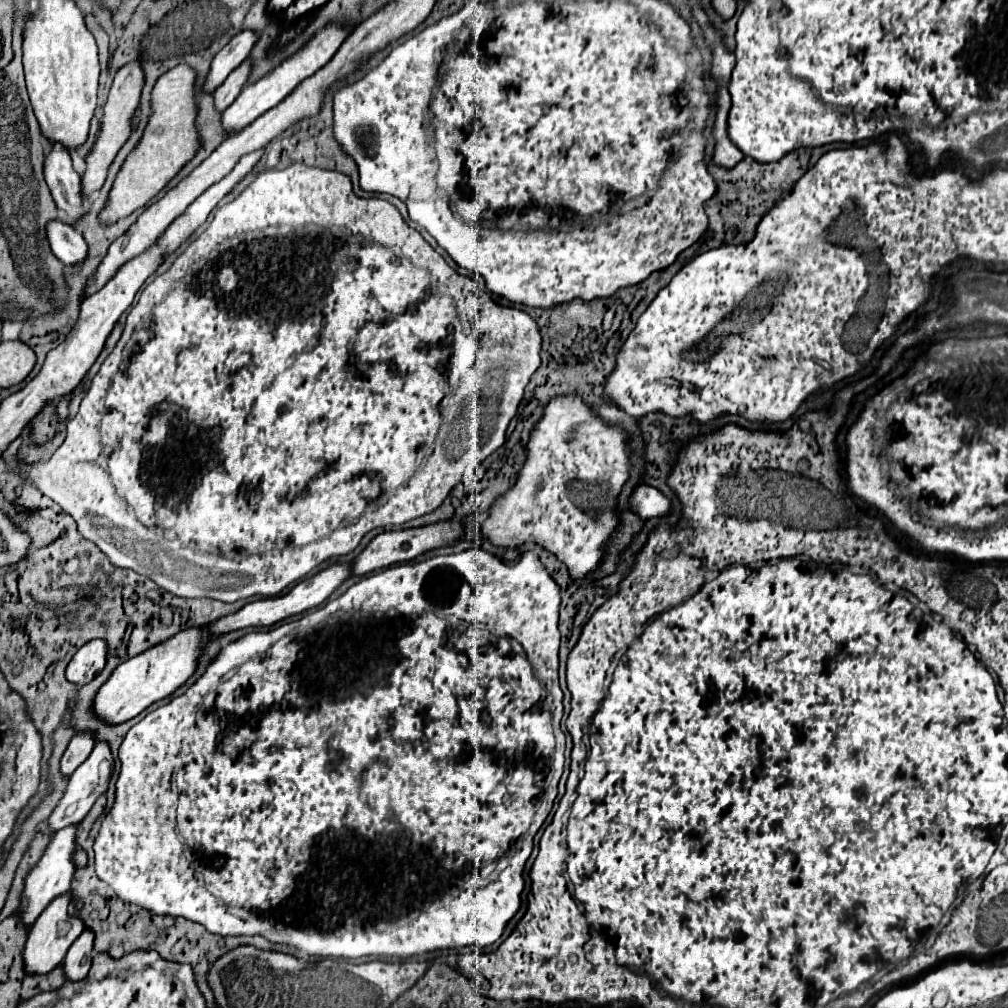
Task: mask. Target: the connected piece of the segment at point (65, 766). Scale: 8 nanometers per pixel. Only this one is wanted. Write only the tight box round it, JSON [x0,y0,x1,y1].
[60,733,94,777]

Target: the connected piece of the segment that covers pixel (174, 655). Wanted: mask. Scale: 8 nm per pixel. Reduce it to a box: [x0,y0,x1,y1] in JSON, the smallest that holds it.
[92,627,214,725]

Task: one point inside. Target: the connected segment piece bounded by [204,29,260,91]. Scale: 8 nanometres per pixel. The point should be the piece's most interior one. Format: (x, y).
(238, 49)

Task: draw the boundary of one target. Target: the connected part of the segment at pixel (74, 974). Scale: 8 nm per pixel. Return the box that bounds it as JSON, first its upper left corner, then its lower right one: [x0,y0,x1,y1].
[62,931,92,983]

